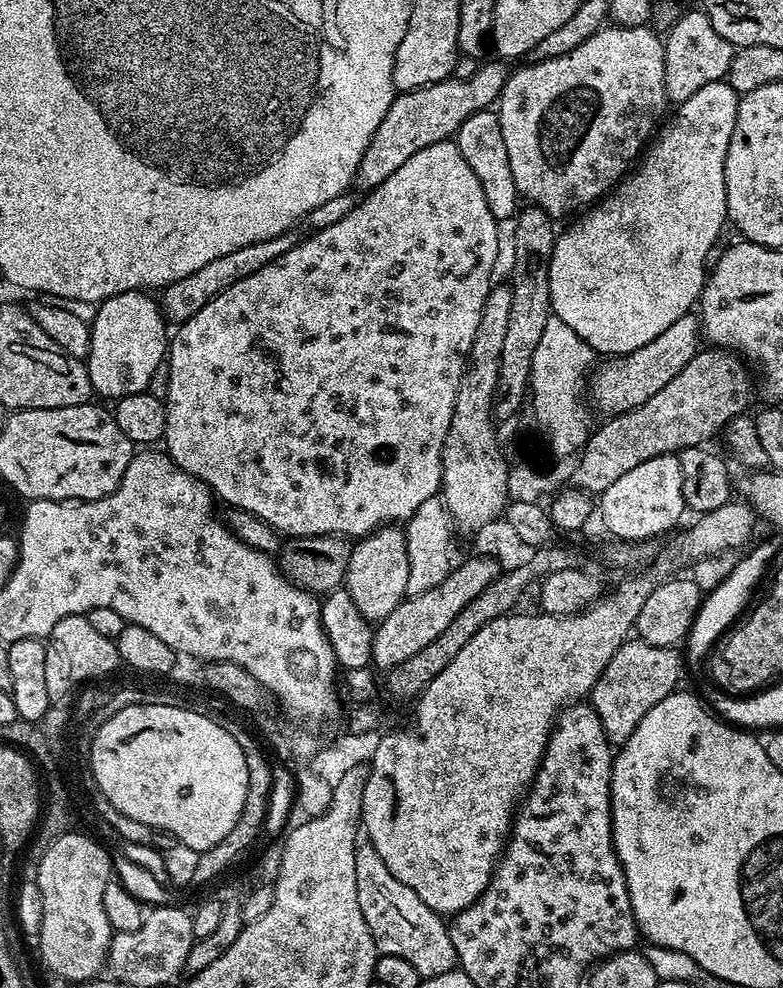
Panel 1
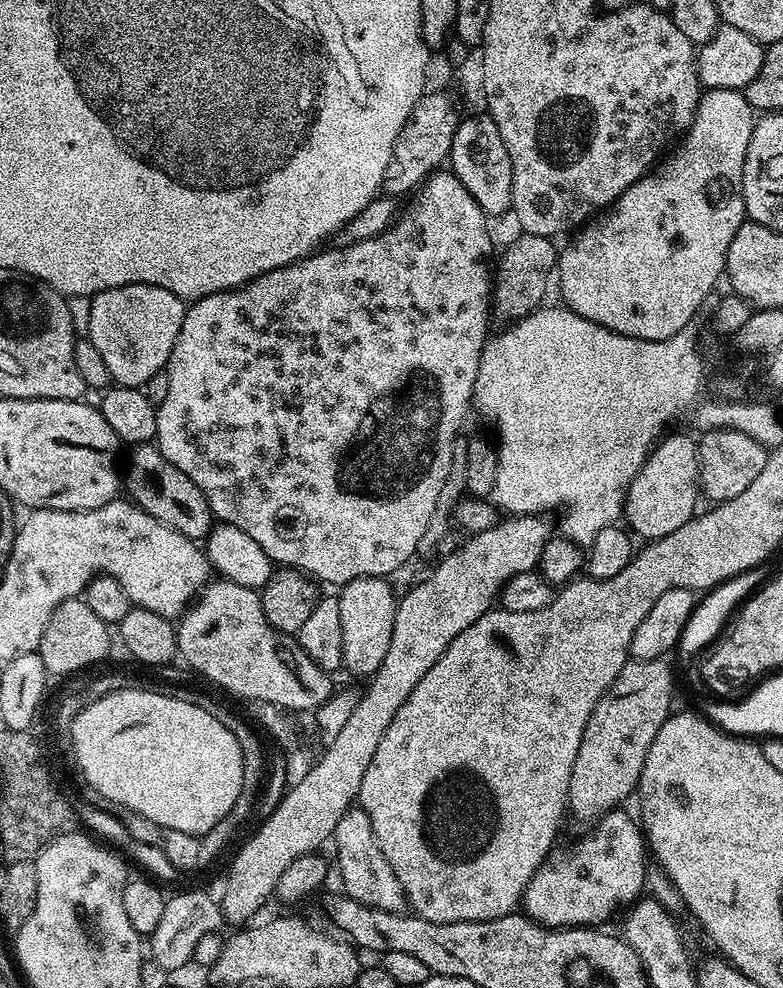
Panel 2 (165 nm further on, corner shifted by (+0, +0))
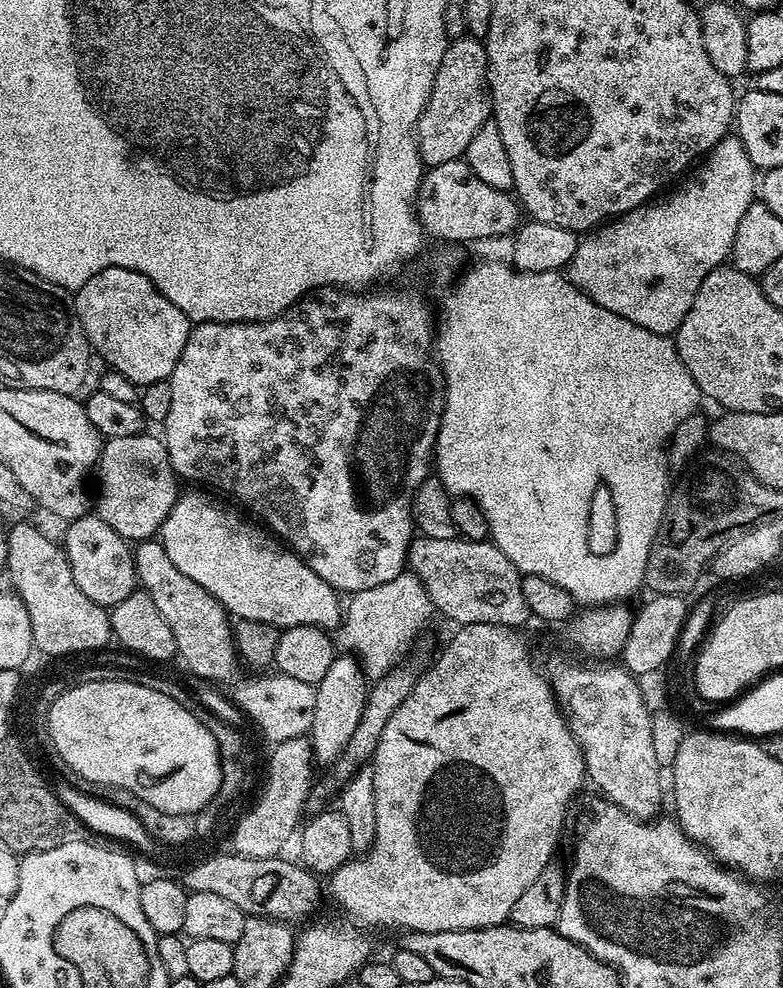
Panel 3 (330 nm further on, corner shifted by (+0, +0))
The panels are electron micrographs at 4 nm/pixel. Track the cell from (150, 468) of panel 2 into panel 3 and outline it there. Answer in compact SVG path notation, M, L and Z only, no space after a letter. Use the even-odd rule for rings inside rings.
M141 434L130 438L107 438L103 441L98 461L98 476L100 472L100 489L94 492L94 512L111 526L118 530L123 540L139 542L151 540L159 533L160 527L166 522L170 510L174 510L176 497L182 488L172 465L168 463L168 451L159 435Z

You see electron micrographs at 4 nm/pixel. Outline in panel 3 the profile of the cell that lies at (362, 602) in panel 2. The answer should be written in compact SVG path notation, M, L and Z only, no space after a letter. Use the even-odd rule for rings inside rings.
M338 654L334 662L330 662L330 670L326 670L320 684L315 685L317 698L315 699L314 720L310 731L312 759L317 765L331 766L340 755L343 754L350 738L354 735L354 729L362 718L362 710L368 701L368 689L370 680L361 668L360 661L352 654Z

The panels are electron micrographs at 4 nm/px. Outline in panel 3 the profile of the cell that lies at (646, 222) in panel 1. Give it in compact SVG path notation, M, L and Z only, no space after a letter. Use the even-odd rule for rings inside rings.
M735 134L717 142L688 178L673 196L641 204L581 235L566 265L568 279L578 291L598 302L598 306L606 306L606 310L614 310L614 314L663 336L672 336L682 326L682 318L686 318L686 310L690 310L702 278L729 259L738 222L742 222L742 214L746 214L758 196L757 169L752 167L740 137Z

